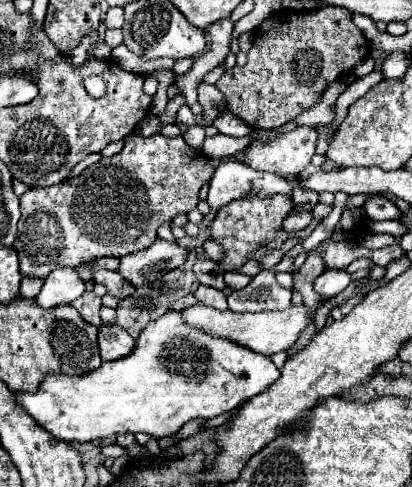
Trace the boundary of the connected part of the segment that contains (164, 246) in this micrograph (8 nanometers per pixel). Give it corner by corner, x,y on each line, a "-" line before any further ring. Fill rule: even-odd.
157,239
149,249
131,253
119,259
119,273
135,287
143,283
153,283
171,269
177,269
187,259
189,249
179,243
167,243

